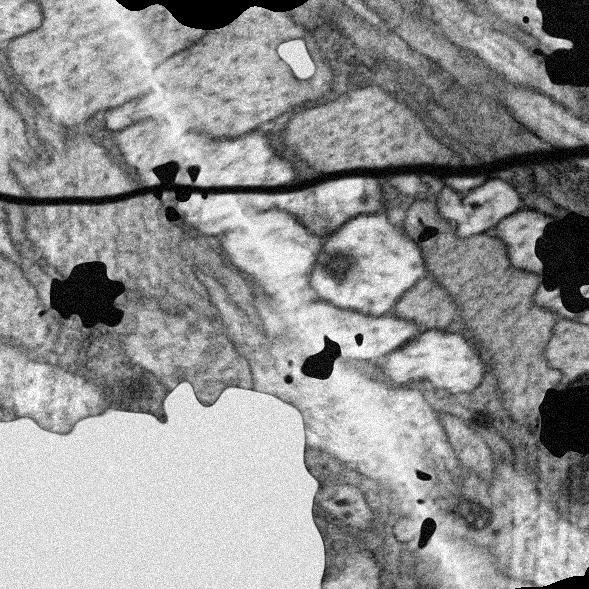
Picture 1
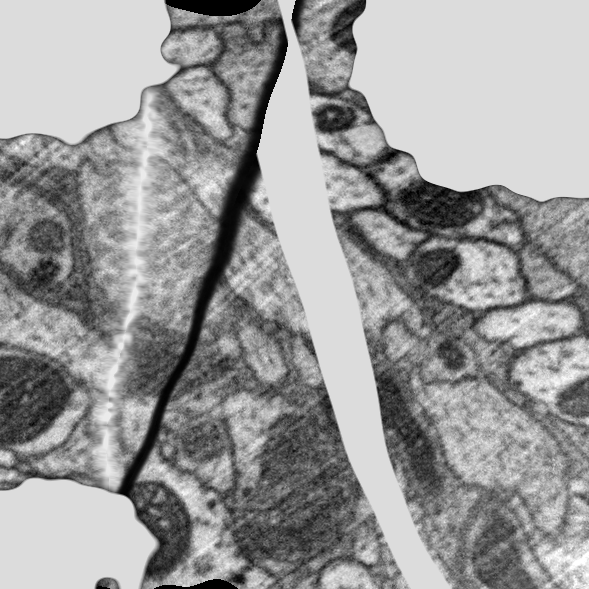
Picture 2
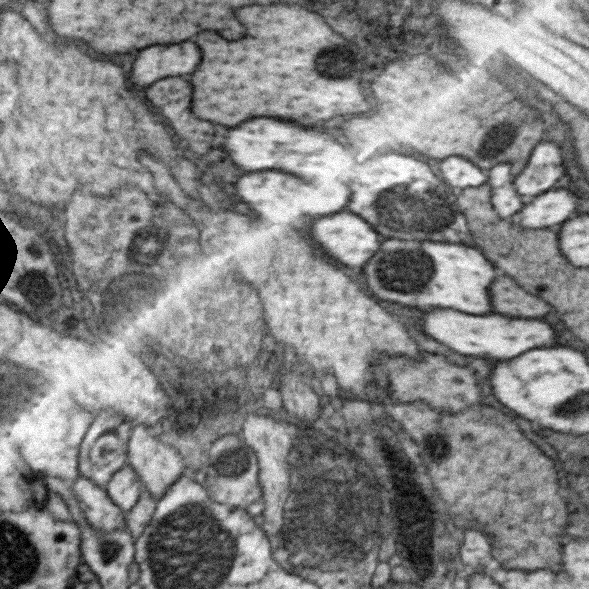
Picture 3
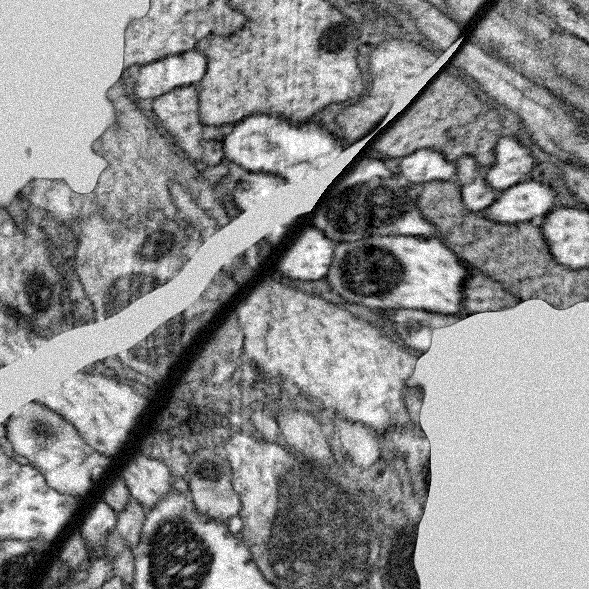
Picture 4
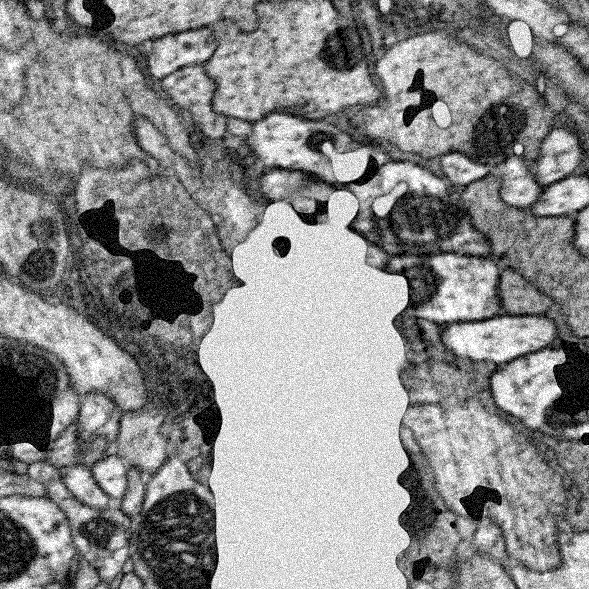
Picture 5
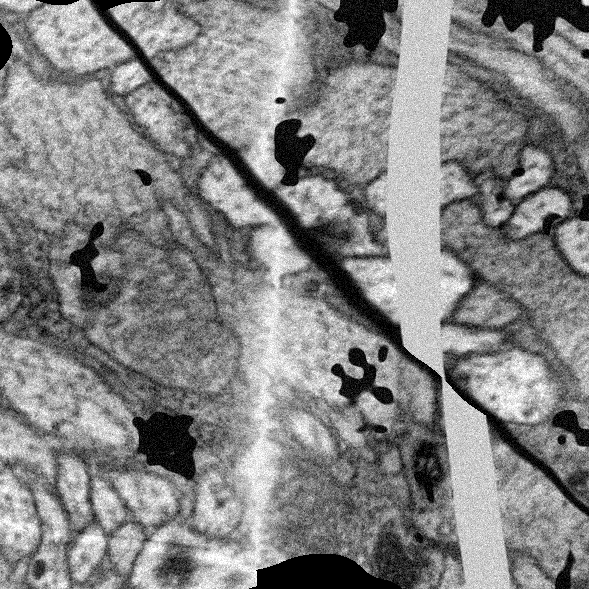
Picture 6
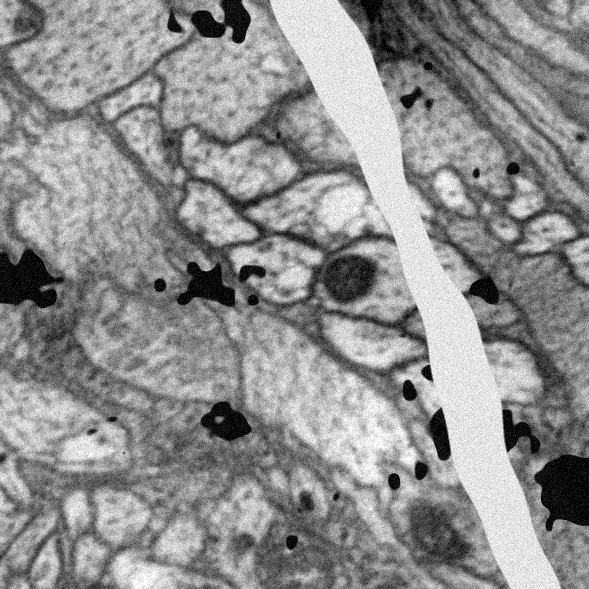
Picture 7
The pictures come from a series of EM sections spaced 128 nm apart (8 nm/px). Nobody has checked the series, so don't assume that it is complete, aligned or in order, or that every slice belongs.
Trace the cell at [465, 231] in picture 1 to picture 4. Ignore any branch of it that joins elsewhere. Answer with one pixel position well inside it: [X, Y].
[530, 198]

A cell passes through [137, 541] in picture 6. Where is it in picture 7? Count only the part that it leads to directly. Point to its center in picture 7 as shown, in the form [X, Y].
[90, 553]

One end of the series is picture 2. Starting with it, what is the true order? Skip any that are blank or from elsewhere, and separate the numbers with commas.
2, 5, 3, 4, 6, 7, 1

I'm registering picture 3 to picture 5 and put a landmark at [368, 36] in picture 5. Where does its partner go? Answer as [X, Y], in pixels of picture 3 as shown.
[369, 51]

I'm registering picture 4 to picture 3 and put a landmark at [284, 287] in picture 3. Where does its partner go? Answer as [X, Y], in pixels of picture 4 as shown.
[266, 300]

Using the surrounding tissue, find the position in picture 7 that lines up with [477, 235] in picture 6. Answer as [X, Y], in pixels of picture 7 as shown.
[502, 241]

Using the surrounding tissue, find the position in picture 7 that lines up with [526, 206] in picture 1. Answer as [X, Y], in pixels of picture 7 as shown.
[576, 238]

